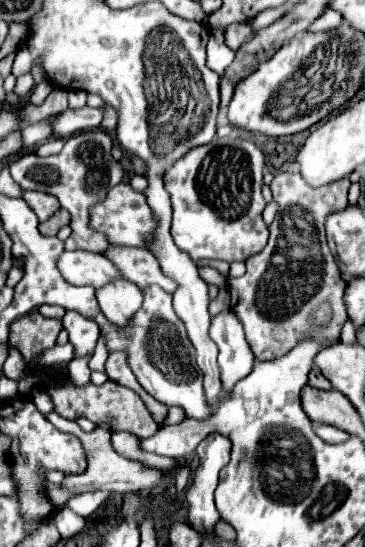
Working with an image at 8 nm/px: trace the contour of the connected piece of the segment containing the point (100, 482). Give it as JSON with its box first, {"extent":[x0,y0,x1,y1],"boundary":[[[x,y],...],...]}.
{"extent":[47,424,163,508],"boundary":[[[71,424],[71,428],[73,430],[69,430],[69,432],[75,434],[84,446],[88,465],[87,470],[79,476],[65,476],[61,486],[47,482],[47,496],[51,496],[51,502],[57,508],[61,508],[71,496],[91,492],[91,490],[109,490],[109,492],[121,492],[123,494],[123,492],[139,492],[139,490],[151,490],[155,486],[163,486],[163,472],[161,470],[127,460],[113,450],[109,430],[97,426],[93,432],[83,432],[77,424]]]}

